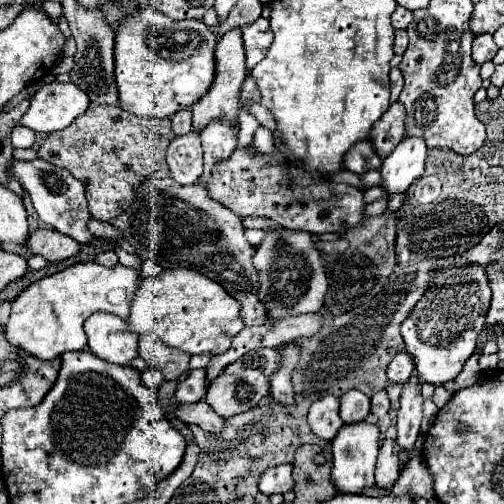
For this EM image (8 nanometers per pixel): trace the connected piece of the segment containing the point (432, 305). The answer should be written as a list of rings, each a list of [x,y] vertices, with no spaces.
[[[464,257],[432,265],[432,273],[432,283],[402,323],[402,339],[420,379],[432,385],[444,385],[462,371],[462,365],[474,353],[492,293],[486,271]]]

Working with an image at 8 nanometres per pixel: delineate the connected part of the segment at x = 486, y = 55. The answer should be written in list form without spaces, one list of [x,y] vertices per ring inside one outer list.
[[[476,35],[476,37],[474,37],[472,59],[474,59],[476,63],[482,65],[482,63],[490,61],[490,59],[496,55],[496,51],[498,51],[498,47],[496,47],[492,35]]]

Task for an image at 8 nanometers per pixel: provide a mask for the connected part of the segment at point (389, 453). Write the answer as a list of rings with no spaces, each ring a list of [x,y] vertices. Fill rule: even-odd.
[[[390,427],[380,447],[378,463],[376,463],[376,487],[390,489],[400,477],[400,449],[396,445],[396,431]]]

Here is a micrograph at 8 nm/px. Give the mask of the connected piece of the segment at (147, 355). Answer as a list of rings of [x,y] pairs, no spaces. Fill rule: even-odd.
[[[140,335],[138,351],[148,361],[148,365],[164,373],[164,379],[178,379],[188,369],[190,355],[164,345],[164,341],[160,341],[156,335]]]

